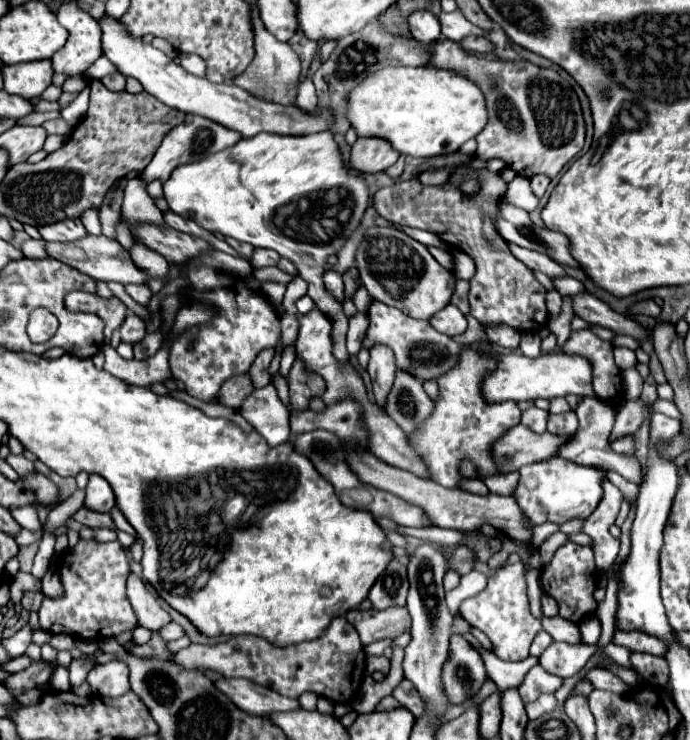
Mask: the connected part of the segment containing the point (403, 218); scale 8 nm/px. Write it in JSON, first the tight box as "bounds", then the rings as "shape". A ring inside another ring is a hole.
{"bounds":[371,169,549,331],"shape":[[[473,169],[471,173],[481,183],[481,191],[473,199],[465,199],[459,191],[457,177],[463,177],[463,173],[457,171],[443,187],[423,187],[417,179],[383,187],[373,195],[371,205],[387,221],[431,231],[445,243],[469,253],[475,259],[477,273],[471,279],[469,303],[475,319],[481,325],[507,325],[515,331],[539,331],[549,321],[545,307],[545,287],[533,277],[527,265],[511,255],[507,241],[493,225],[493,215],[497,213],[499,199],[507,191],[507,183],[499,177],[499,173],[479,169]]]}

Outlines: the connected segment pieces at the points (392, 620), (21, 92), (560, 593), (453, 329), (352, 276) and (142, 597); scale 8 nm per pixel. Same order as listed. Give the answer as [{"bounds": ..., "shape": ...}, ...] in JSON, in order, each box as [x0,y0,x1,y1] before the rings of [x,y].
[{"bounds":[345,607,411,645],"shape":[[[389,607],[385,611],[377,611],[377,609],[357,611],[357,609],[353,609],[345,617],[357,629],[363,645],[369,645],[379,639],[395,639],[405,629],[411,627],[409,613],[405,607]]]},{"bounds":[3,61,53,99],"shape":[[[31,61],[21,65],[5,65],[3,67],[5,91],[19,95],[23,99],[37,99],[51,85],[53,69],[51,61]]]},{"bounds":[541,541,597,623],"shape":[[[571,541],[561,545],[557,549],[553,561],[549,563],[549,567],[545,567],[541,571],[543,593],[551,595],[557,601],[559,617],[569,619],[573,623],[581,623],[583,617],[595,613],[595,609],[597,609],[597,601],[593,599],[593,591],[597,587],[595,581],[597,581],[597,567],[595,567],[591,547],[577,545],[577,543],[571,543]]]},{"bounds":[429,305,467,337],"shape":[[[447,305],[447,307],[441,309],[439,313],[435,313],[435,315],[429,319],[429,323],[431,323],[437,331],[441,331],[441,333],[445,333],[445,335],[451,335],[451,337],[461,335],[461,333],[465,333],[465,329],[467,329],[467,319],[465,319],[465,315],[463,315],[455,305]]]},{"bounds":[343,267,359,297],"shape":[[[351,267],[345,275],[343,275],[343,281],[345,281],[345,293],[351,297],[357,289],[357,281],[359,281],[359,273],[357,273],[357,267]]]},{"bounds":[127,573,171,631],"shape":[[[129,573],[127,597],[129,597],[129,603],[131,603],[133,611],[135,611],[135,615],[137,615],[137,623],[141,627],[157,631],[159,627],[163,627],[165,623],[171,621],[169,615],[155,601],[155,597],[147,591],[141,577],[137,577],[135,573]]]}]

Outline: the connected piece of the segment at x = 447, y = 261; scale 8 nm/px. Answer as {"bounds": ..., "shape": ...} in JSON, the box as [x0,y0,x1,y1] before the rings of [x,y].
{"bounds":[429,247,453,271],"shape":[[[429,247],[429,253],[431,253],[431,255],[433,255],[445,269],[453,271],[453,255],[451,255],[449,251],[439,249],[439,247]]]}

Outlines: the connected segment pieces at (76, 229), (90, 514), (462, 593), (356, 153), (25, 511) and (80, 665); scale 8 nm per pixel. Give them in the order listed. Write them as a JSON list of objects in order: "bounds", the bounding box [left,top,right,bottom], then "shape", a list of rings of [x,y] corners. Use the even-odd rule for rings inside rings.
[{"bounds":[37,219,87,241],"shape":[[[65,219],[59,223],[41,225],[37,229],[45,241],[75,241],[75,239],[81,239],[83,235],[87,235],[85,227],[81,225],[79,219]]]},{"bounds":[71,505,115,529],"shape":[[[83,505],[71,519],[79,521],[79,523],[83,523],[83,525],[87,525],[87,527],[93,527],[93,529],[97,529],[97,527],[113,527],[113,529],[115,529],[113,519],[111,519],[109,515],[97,513],[97,511],[91,511],[91,509],[85,509],[85,505]]]},{"bounds":[445,569,487,615],"shape":[[[473,569],[471,573],[463,575],[463,577],[461,577],[461,583],[459,583],[453,591],[445,593],[447,605],[449,605],[449,613],[455,615],[455,613],[459,611],[461,601],[465,601],[467,597],[477,595],[479,591],[485,589],[485,585],[487,585],[487,577],[485,577],[483,573],[479,573],[479,571],[475,571],[475,569]]]},{"bounds":[349,139,399,173],"shape":[[[357,139],[351,147],[349,167],[359,173],[379,173],[391,167],[399,159],[399,153],[381,139]]]},{"bounds":[10,506,41,531],"shape":[[[34,506],[15,508],[11,509],[10,512],[11,517],[13,517],[21,527],[31,529],[31,531],[41,529],[41,523],[39,523],[39,519],[37,519],[37,510]]]},{"bounds":[69,658,96,687],"shape":[[[93,658],[74,659],[69,667],[70,687],[81,685],[87,677],[88,672],[96,665]]]}]

